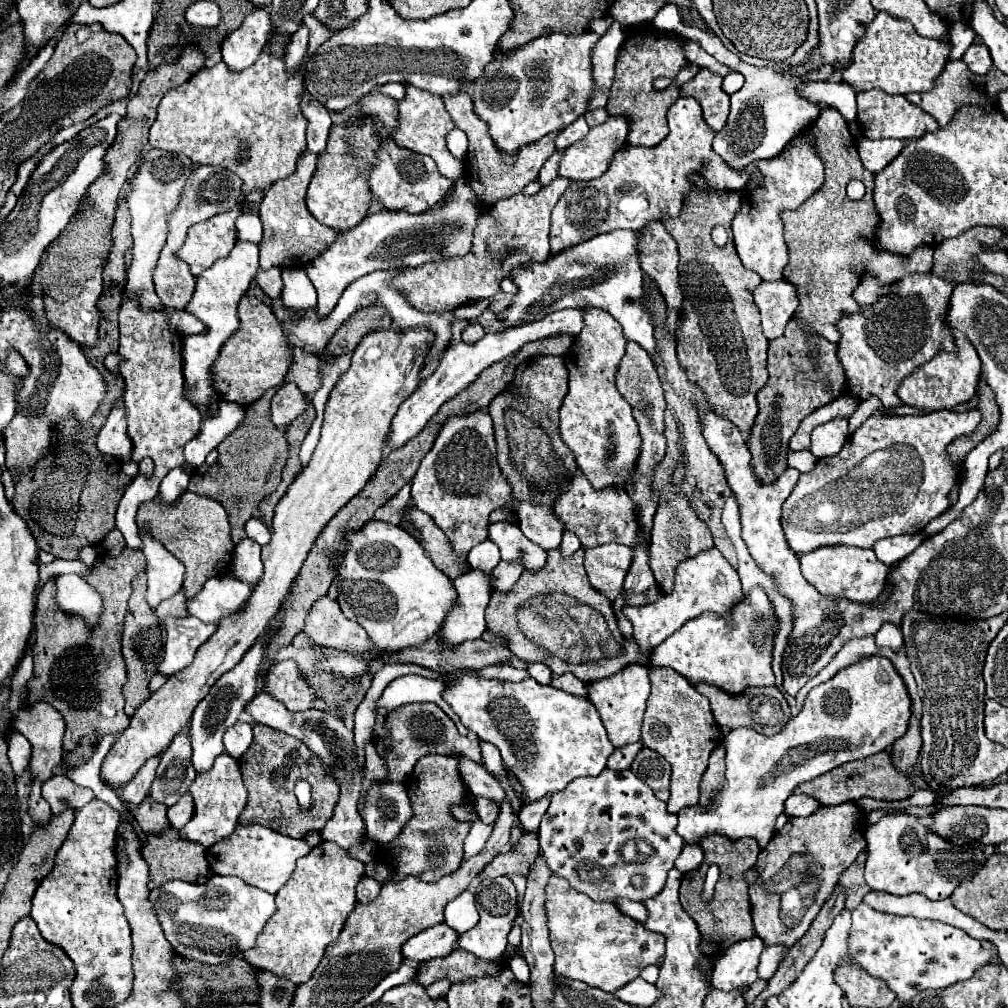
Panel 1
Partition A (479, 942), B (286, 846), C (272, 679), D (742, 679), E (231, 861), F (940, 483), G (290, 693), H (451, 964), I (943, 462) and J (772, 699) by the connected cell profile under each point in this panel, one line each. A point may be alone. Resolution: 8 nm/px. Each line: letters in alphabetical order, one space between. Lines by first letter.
A
B E
C G
D
F I
H
J

